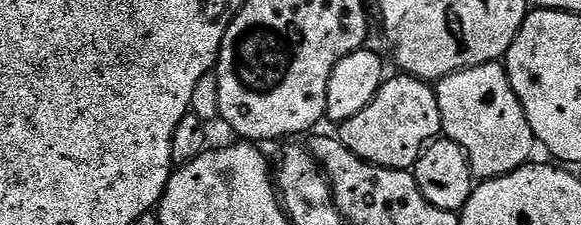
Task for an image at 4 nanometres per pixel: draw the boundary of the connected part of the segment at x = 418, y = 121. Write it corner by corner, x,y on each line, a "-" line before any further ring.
388,76
373,103
338,126
337,136
353,155
386,169
414,170
424,149
440,136
443,124
434,88
420,77

